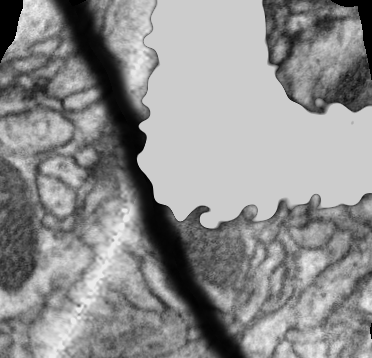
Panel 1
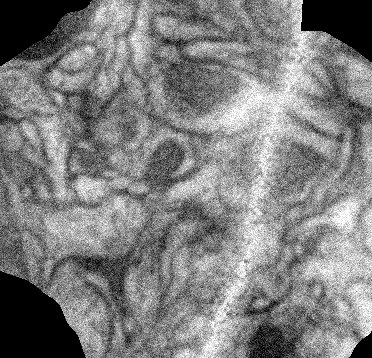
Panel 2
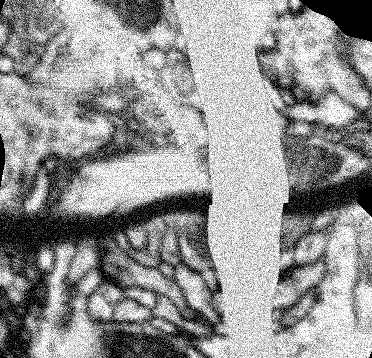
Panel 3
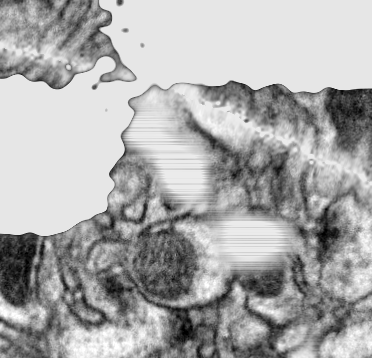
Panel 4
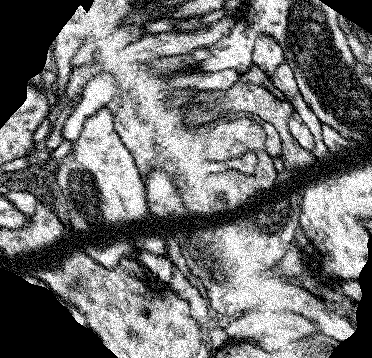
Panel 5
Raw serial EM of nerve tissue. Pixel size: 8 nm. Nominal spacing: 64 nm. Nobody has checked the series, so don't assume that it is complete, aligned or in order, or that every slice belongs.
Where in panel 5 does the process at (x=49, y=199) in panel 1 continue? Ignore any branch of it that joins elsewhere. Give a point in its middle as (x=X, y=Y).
(x=285, y=80)

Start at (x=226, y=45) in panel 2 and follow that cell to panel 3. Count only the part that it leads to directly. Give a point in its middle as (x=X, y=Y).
(x=306, y=247)

